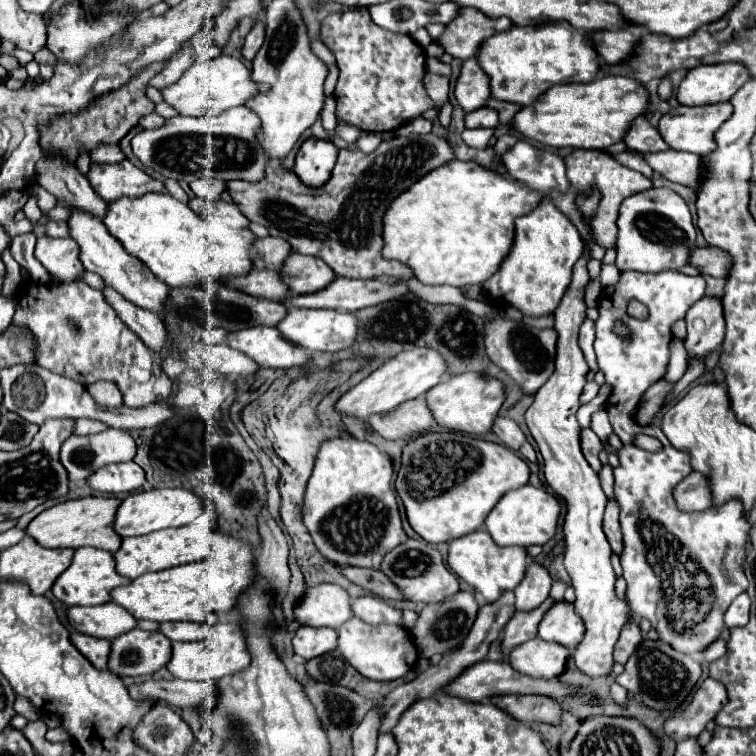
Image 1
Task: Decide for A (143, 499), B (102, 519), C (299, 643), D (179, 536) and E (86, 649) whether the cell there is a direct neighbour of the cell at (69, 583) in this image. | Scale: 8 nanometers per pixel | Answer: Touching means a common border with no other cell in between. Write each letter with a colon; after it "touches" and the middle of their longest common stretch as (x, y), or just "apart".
A: apart
B: touches (95, 548)
C: apart
D: touches (116, 569)
E: apart

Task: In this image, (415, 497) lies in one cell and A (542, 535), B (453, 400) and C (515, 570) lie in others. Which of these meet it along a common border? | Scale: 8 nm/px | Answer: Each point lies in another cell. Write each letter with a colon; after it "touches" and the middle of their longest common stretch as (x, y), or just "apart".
A: touches (498, 500)
B: touches (464, 433)
C: touches (464, 535)

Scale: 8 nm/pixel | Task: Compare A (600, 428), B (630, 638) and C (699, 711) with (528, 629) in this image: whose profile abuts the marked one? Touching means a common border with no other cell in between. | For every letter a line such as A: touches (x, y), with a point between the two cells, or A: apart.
A: apart
B: apart
C: apart

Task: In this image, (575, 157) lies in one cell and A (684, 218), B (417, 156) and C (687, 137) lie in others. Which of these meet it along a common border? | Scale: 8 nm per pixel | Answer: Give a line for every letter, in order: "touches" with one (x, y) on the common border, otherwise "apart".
A: touches (619, 209)
B: apart
C: apart

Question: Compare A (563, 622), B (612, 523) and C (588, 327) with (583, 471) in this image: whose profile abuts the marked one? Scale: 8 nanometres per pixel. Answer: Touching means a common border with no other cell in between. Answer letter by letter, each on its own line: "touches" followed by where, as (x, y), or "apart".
A: touches (583, 625)
B: touches (603, 529)
C: touches (580, 346)

